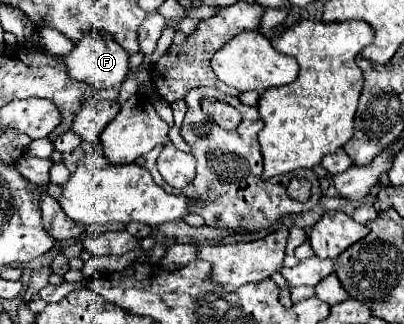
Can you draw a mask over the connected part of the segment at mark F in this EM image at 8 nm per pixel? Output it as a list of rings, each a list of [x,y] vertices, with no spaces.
[[[90,32],[88,36],[84,36],[76,44],[72,54],[68,54],[68,64],[66,66],[68,66],[72,78],[88,82],[94,88],[102,90],[102,88],[116,88],[126,80],[126,76],[130,72],[128,58],[130,58],[130,54],[110,34],[106,34],[106,32]]]

